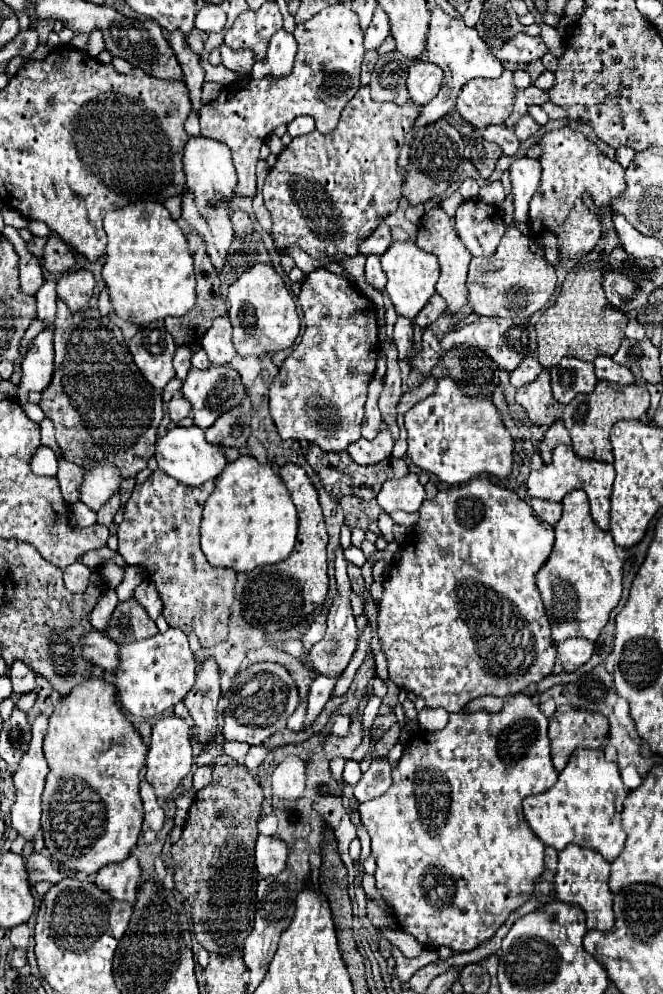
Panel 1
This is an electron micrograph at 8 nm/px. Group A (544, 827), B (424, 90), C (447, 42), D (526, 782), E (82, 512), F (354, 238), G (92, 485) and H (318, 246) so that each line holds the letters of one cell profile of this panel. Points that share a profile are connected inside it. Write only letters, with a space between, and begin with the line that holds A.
A
B
C
D
E
F H
G

